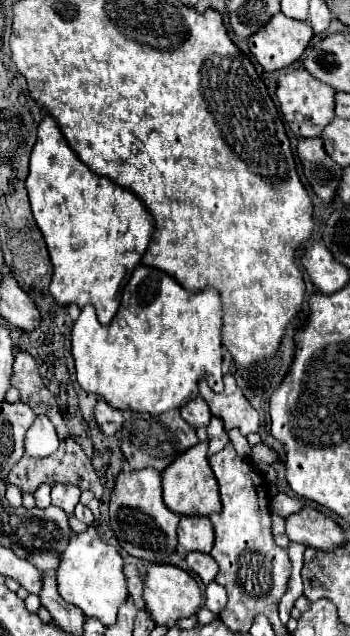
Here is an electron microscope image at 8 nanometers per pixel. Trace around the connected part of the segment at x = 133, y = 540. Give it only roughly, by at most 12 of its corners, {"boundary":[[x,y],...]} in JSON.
{"boundary":[[157,469],[119,473],[109,501],[117,541],[159,563],[181,515]]}

